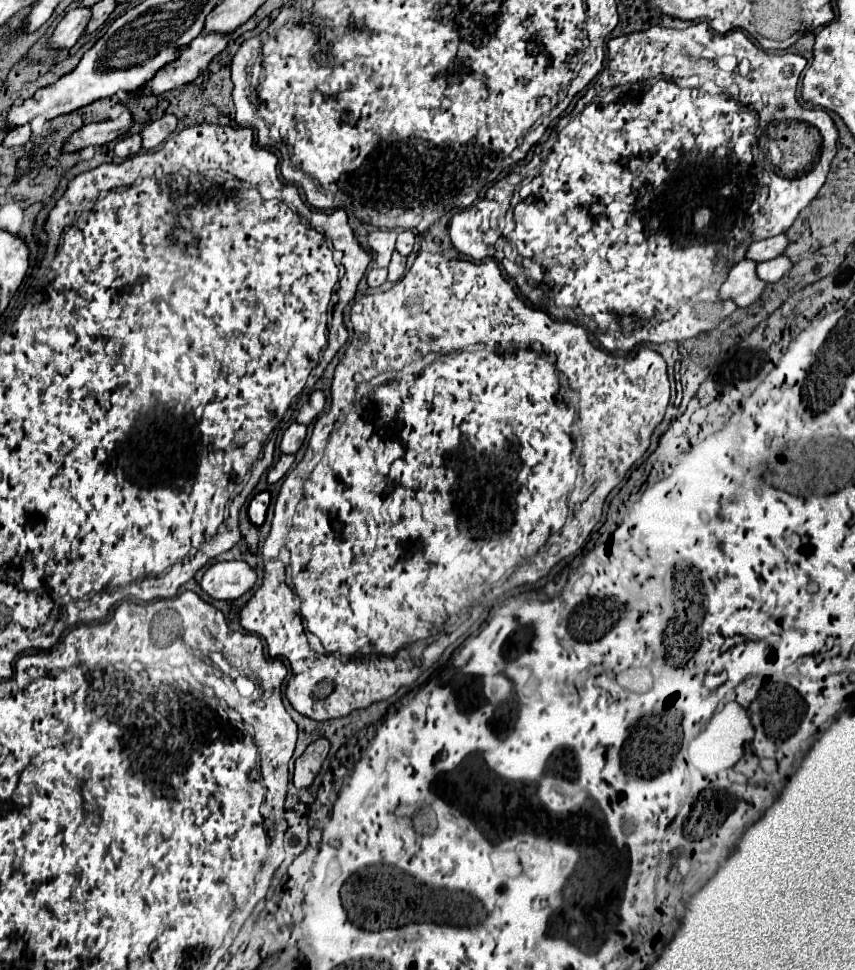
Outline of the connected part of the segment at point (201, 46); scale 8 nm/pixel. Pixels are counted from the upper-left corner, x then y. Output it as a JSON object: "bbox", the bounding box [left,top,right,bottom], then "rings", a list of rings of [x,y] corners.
{"bbox":[138,34,228,96],"rings":[[[200,34],[192,42],[192,46],[188,46],[188,50],[180,50],[180,58],[176,62],[164,66],[164,70],[158,70],[156,76],[146,84],[146,88],[138,92],[138,96],[162,94],[166,90],[192,82],[200,74],[200,70],[204,70],[210,60],[218,56],[226,46],[228,40],[224,34]]]}

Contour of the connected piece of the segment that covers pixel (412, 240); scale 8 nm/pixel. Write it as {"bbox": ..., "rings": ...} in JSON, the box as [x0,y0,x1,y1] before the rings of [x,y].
{"bbox":[396,230,416,256],"rings":[[[408,230],[400,232],[398,234],[398,240],[396,240],[396,250],[402,254],[402,256],[408,256],[412,250],[414,250],[414,244],[416,244],[416,236]]]}

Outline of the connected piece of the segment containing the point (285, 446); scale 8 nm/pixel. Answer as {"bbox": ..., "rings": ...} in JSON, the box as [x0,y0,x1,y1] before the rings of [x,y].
{"bbox":[280,424,306,454],"rings":[[[290,424],[286,428],[286,432],[282,434],[282,442],[280,442],[280,450],[284,454],[296,454],[298,448],[302,446],[306,438],[306,426],[300,426],[300,424]]]}

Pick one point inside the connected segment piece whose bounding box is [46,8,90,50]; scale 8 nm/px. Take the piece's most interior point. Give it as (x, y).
(70, 28)

